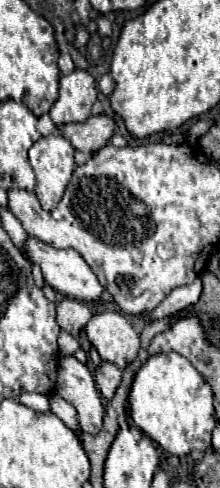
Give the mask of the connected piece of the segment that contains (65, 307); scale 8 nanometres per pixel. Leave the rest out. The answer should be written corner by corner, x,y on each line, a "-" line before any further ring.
64,298
58,302
58,324
62,330
70,332
72,336
78,336
80,330
86,326
86,322
92,318
90,308
74,298

